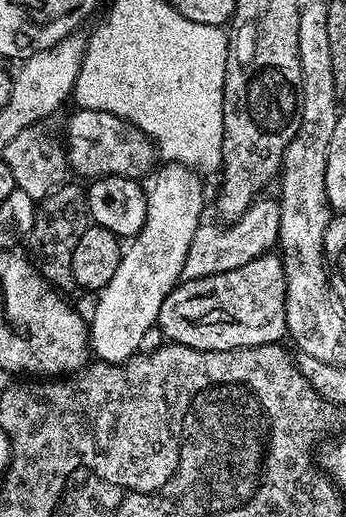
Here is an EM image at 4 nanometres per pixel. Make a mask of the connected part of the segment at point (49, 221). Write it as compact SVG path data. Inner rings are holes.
M65 182L60 187L53 188L45 200L35 205L32 228L26 237L26 252L36 271L56 290L73 287L71 255L74 246L78 245L78 240L90 225L85 189L72 183Z

